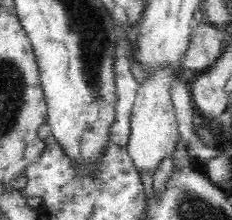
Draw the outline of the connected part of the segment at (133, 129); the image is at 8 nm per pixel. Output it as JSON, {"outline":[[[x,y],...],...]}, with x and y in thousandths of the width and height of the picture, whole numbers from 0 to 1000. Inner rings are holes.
{"outline":[[[724,323],[642,332],[638,368],[595,405],[582,473],[565,518],[560,623],[543,659],[552,705],[603,805],[621,786],[672,795],[681,759],[707,723],[746,723],[746,695],[772,632],[767,523],[737,455],[737,382],[767,359],[772,336]]]}

